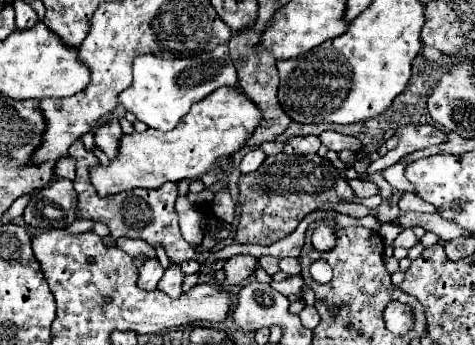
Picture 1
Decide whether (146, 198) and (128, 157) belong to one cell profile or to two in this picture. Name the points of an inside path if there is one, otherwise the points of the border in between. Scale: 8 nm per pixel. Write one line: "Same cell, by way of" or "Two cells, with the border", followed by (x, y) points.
Two cells, with the border (101, 165), (90, 169), (92, 185), (94, 185), (95, 192), (98, 192), (100, 197), (111, 196), (135, 188), (157, 189), (167, 182), (177, 184)

